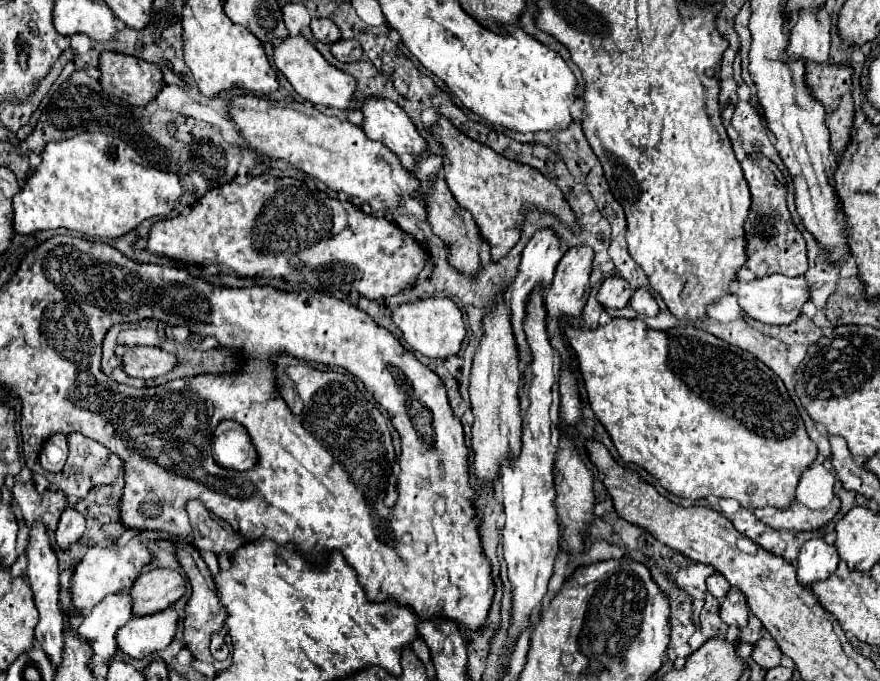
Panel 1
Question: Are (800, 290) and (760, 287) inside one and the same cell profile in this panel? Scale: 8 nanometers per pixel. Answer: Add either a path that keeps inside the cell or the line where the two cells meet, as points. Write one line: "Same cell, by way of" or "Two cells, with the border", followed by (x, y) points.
Same cell, by way of (794, 292), (784, 287)

